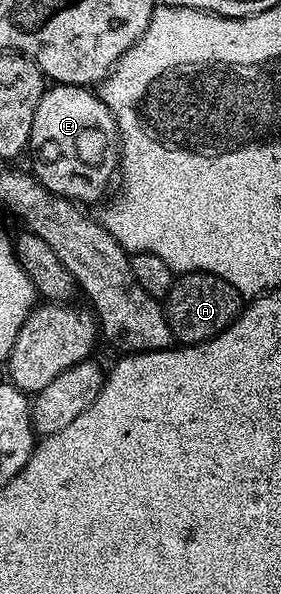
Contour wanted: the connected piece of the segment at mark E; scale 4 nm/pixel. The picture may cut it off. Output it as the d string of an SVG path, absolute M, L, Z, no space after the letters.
M51 84L42 92L32 115L29 157L29 172L48 191L75 203L101 202L111 192L110 180L115 180L120 169L120 138L114 116L93 88Z

